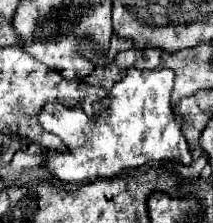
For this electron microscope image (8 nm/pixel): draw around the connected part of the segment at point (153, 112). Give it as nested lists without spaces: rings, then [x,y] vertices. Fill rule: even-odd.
[[[129,68],[127,76],[117,82],[109,95],[100,100],[103,106],[89,118],[81,108],[61,108],[61,104],[45,104],[39,112],[39,124],[59,136],[67,146],[65,154],[45,152],[41,166],[63,186],[83,186],[101,178],[117,178],[125,170],[137,170],[147,164],[179,162],[191,164],[191,152],[185,136],[181,136],[181,118],[171,108],[173,72],[141,72]]]

